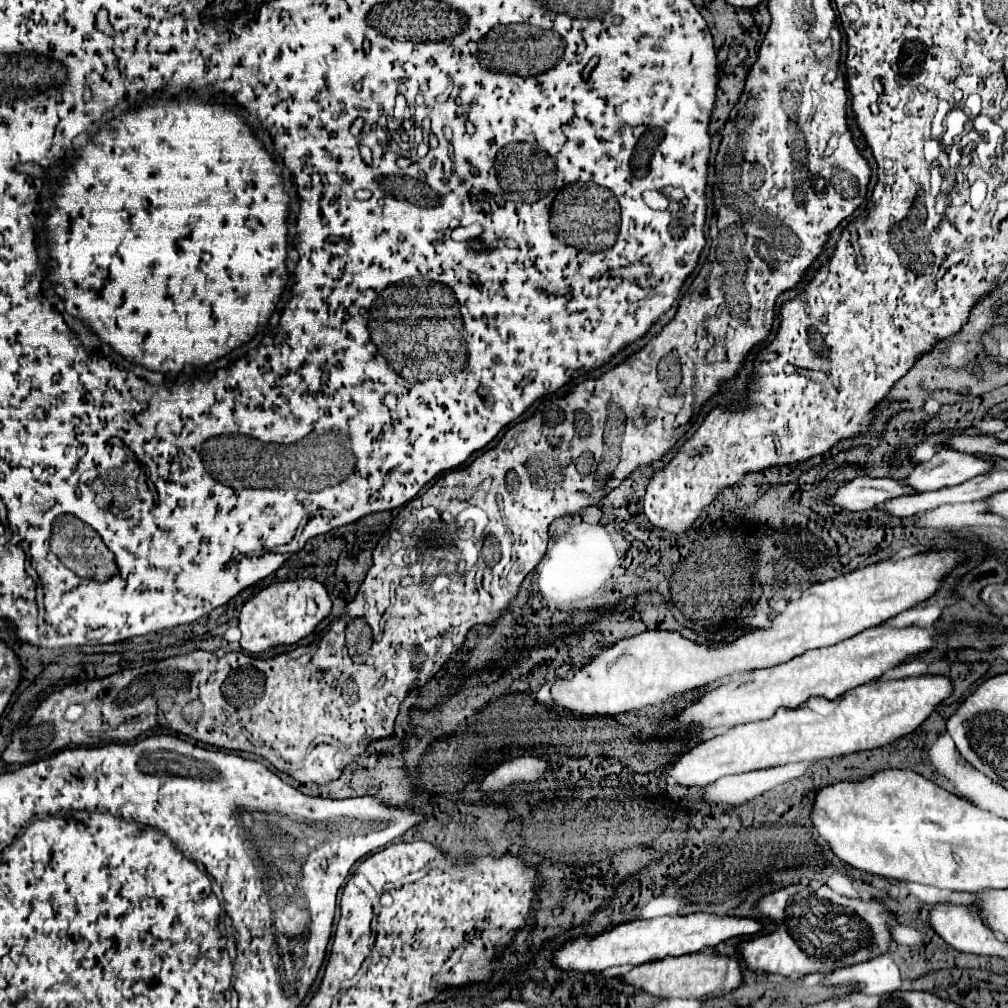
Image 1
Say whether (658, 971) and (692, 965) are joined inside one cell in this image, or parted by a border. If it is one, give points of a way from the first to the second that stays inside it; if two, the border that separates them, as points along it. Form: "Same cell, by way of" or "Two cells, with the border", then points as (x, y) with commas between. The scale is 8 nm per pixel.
Same cell, by way of (673, 966)

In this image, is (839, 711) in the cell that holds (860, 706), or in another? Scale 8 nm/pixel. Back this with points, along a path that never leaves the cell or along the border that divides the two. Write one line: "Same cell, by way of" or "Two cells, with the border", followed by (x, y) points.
Same cell, by way of (850, 711)

